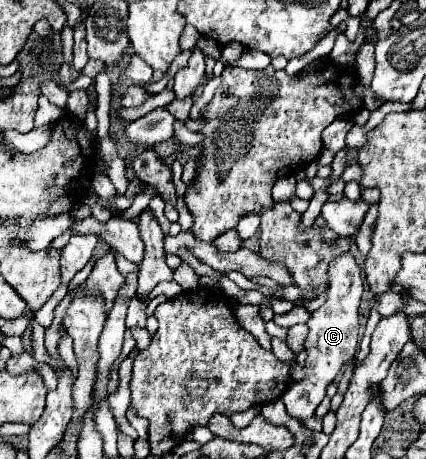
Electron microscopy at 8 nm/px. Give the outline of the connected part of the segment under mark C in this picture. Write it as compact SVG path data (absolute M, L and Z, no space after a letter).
M351 252L339 254L333 258L329 264L329 290L327 290L327 300L321 308L311 312L311 318L307 320L309 334L305 340L305 350L309 354L307 364L305 364L305 374L307 378L299 384L291 384L281 400L287 406L287 414L297 418L297 420L307 420L315 414L319 402L325 398L325 388L329 382L335 380L339 370L355 358L355 348L359 340L359 302L363 294L363 276L361 270L351 256Z

